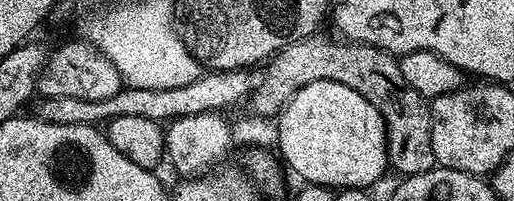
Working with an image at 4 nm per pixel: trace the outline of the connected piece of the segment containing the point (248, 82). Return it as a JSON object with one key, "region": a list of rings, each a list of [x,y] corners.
{"region":[[[248,70],[234,72],[205,71],[194,82],[177,88],[166,90],[142,90],[141,88],[121,87],[118,94],[101,100],[86,98],[54,98],[45,96],[35,101],[35,115],[46,122],[54,122],[58,126],[74,126],[75,124],[103,125],[114,118],[122,118],[126,114],[134,114],[134,118],[150,118],[161,122],[171,122],[178,116],[193,116],[203,112],[223,113],[224,108],[236,104],[240,99],[247,99],[254,88],[254,76]]]}

